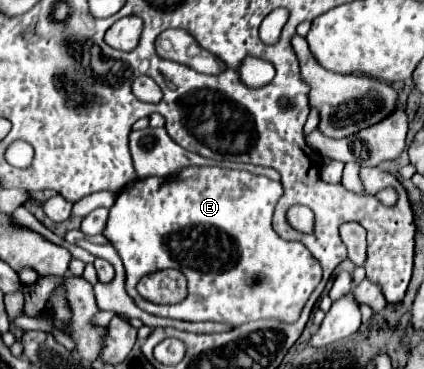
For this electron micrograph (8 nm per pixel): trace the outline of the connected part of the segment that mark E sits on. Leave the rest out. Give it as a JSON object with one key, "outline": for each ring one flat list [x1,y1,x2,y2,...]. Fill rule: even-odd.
{"outline":[[189,167,167,179,149,177,125,187,109,211,103,237,113,245,125,265,125,289,129,297,143,311,182,321,217,321,231,327,259,319,295,323,309,295,319,285,323,271,319,261,307,251,303,243,285,241,273,231,271,217,281,195,283,187,279,181,221,167],[163,267,181,269,189,281,189,295,179,305,151,303,143,299,135,289,137,281,143,275]]}

